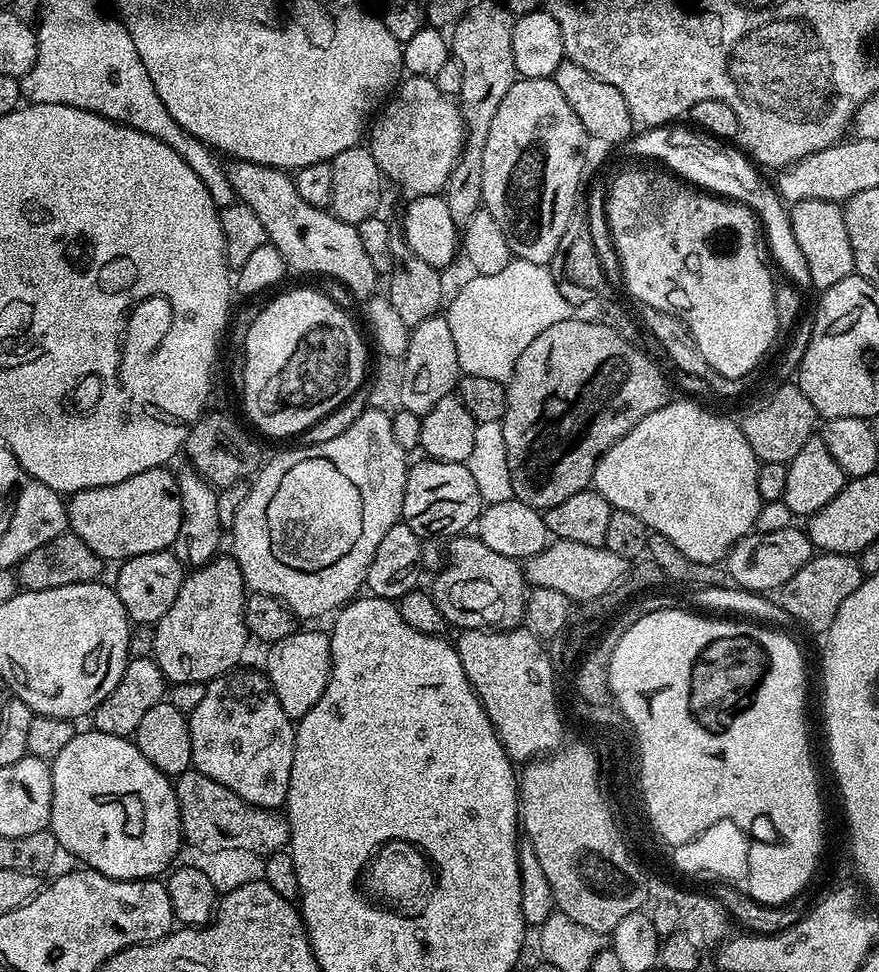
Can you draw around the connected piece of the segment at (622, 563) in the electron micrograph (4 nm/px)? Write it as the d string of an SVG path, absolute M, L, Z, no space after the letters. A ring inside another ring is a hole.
M553 539L546 550L534 554L522 564L525 581L532 588L562 590L562 594L574 602L593 600L606 594L606 590L625 579L629 568L629 561L623 560L608 548L582 546L582 542L557 539Z

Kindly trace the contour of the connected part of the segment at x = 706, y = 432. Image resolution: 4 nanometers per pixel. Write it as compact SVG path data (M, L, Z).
M672 398L669 399L666 406L654 410L652 414L643 416L621 440L614 442L614 446L610 446L610 450L606 450L602 454L602 458L596 464L594 488L595 491L602 493L608 499L613 508L635 514L637 518L642 518L642 522L646 522L648 529L655 535L670 538L670 542L674 542L674 546L678 546L678 550L682 550L682 554L686 554L686 558L703 564L719 565L727 557L733 546L755 529L755 518L758 517L762 505L758 494L758 470L760 465L761 461L757 460L754 450L750 450L750 442L746 442L743 427L737 421L735 424L734 421L727 420L724 416L715 416L714 413L707 412L702 405L695 404L692 400Z

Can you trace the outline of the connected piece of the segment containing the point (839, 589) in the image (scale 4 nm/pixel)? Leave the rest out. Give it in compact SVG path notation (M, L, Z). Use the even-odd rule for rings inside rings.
M820 552L813 555L812 560L806 562L806 566L802 566L802 570L798 570L798 574L794 574L794 578L790 578L790 582L786 582L781 586L778 590L778 601L796 624L797 622L805 624L810 631L824 634L827 633L830 622L834 622L834 614L838 614L842 602L846 602L846 598L850 598L850 594L854 594L854 590L858 590L861 579L860 561L856 556Z

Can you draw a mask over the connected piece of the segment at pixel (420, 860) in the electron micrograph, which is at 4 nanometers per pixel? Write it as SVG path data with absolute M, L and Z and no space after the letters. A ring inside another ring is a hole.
M392 840L377 848L364 871L360 873L358 887L362 899L376 908L384 908L388 912L402 910L405 916L417 916L423 911L426 896L436 891L437 879L433 865L416 845Z

